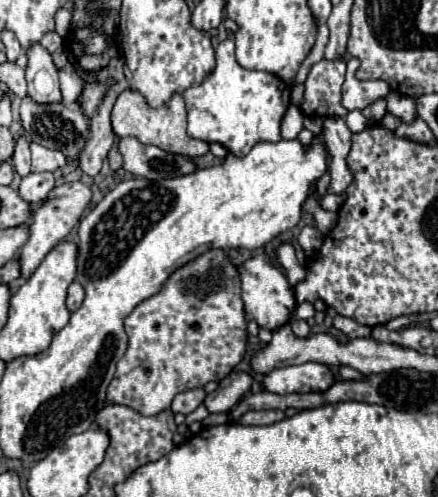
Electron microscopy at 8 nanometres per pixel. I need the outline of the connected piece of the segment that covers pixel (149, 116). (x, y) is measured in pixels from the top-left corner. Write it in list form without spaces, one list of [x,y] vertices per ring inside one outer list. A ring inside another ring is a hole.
[[[124,91],[112,109],[112,129],[118,137],[136,137],[144,145],[156,145],[168,153],[186,155],[190,159],[196,159],[200,155],[208,153],[208,143],[190,139],[186,135],[186,103],[180,93],[176,93],[166,105],[162,107],[150,107],[146,99],[138,91]]]

